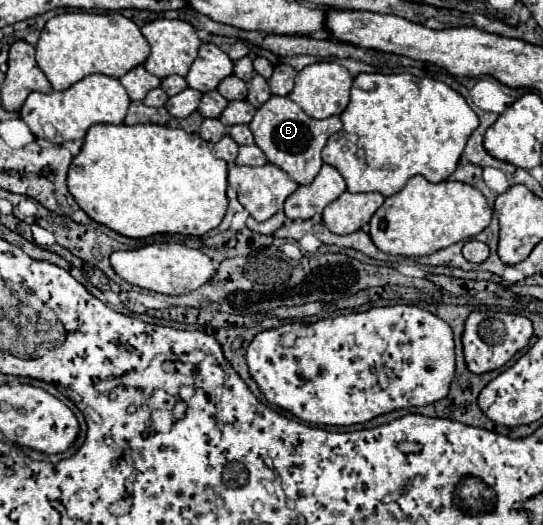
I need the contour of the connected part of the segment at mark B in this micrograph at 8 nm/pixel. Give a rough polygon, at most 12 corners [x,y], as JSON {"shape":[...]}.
{"shape":[[289,97],[249,129],[269,163],[309,185],[339,117],[311,119]]}

